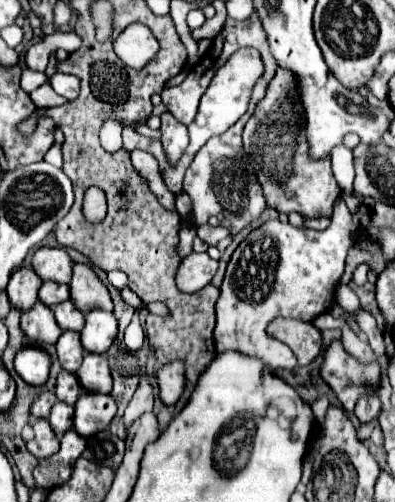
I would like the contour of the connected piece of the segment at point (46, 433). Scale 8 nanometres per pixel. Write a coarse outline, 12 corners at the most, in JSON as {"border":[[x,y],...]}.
{"border":[[46,418],[32,424],[26,446],[38,460],[58,452],[60,442]]}

